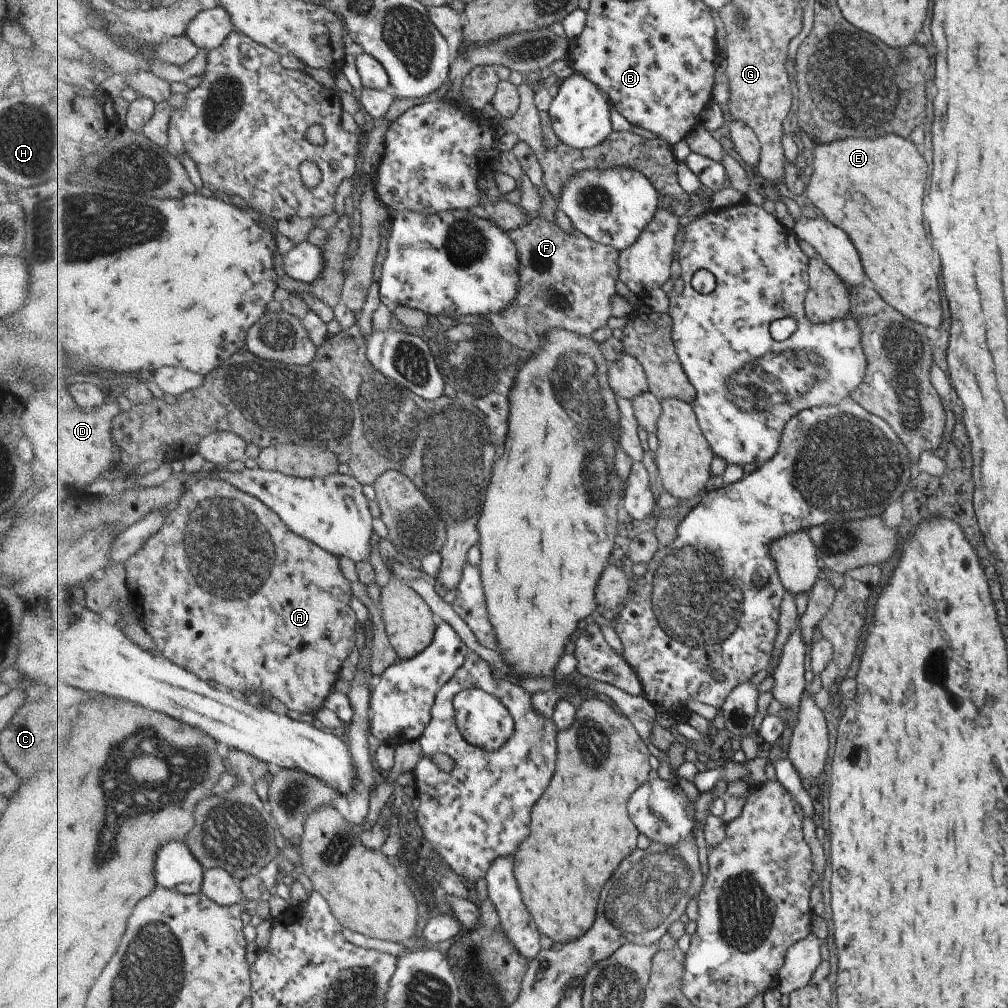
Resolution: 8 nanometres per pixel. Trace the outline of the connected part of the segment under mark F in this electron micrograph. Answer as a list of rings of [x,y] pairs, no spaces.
[[[536,216],[530,224],[512,230],[511,236],[517,243],[518,253],[521,256],[521,288],[510,308],[498,313],[479,316],[483,321],[491,322],[507,342],[531,353],[539,352],[542,340],[551,329],[567,329],[591,336],[599,328],[607,326],[607,322],[612,316],[613,300],[619,296],[616,293],[620,279],[619,250],[614,246],[595,242],[575,228],[572,235],[569,235],[567,232],[563,232],[559,226],[544,222],[543,219]]]

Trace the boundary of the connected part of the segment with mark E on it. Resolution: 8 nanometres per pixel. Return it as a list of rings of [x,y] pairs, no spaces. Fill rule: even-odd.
[[[887,134],[883,138],[845,138],[843,142],[815,144],[810,154],[809,163],[814,171],[805,186],[805,201],[818,215],[830,223],[835,222],[835,226],[847,230],[847,234],[855,238],[866,283],[878,291],[889,306],[920,325],[937,328],[941,324],[937,274],[931,266],[933,252],[929,246],[929,236],[921,222],[921,198],[925,188],[923,182],[927,180],[927,164],[917,148],[897,134]]]

